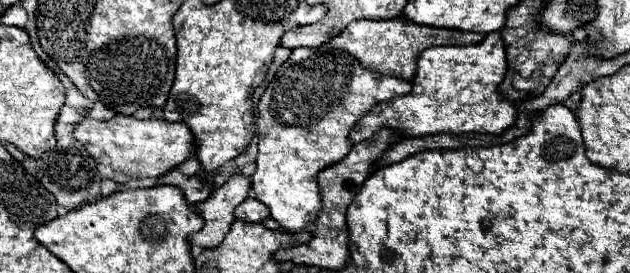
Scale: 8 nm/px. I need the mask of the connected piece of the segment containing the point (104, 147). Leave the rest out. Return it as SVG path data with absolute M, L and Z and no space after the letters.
M116 114L106 122L86 116L74 126L74 138L96 160L100 176L114 182L158 178L192 154L192 132L184 124L166 120L136 120L124 114Z

